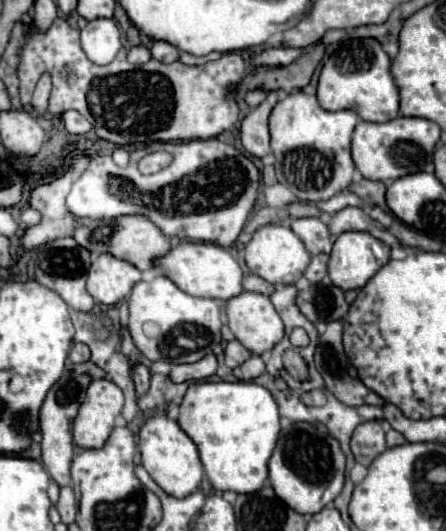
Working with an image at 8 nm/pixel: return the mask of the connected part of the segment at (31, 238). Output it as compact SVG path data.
M74 154L72 156L72 162L70 162L70 168L66 170L66 174L54 178L52 182L48 184L42 184L42 186L36 186L30 194L30 206L36 208L40 214L42 214L42 220L36 224L36 226L30 226L24 230L24 234L18 238L18 246L22 250L36 250L40 246L44 246L46 242L52 242L54 238L64 238L64 236L70 236L78 226L80 226L80 220L70 214L70 210L66 210L66 196L70 192L70 184L74 184L80 174L86 170L86 166L90 164L90 156L88 154Z

